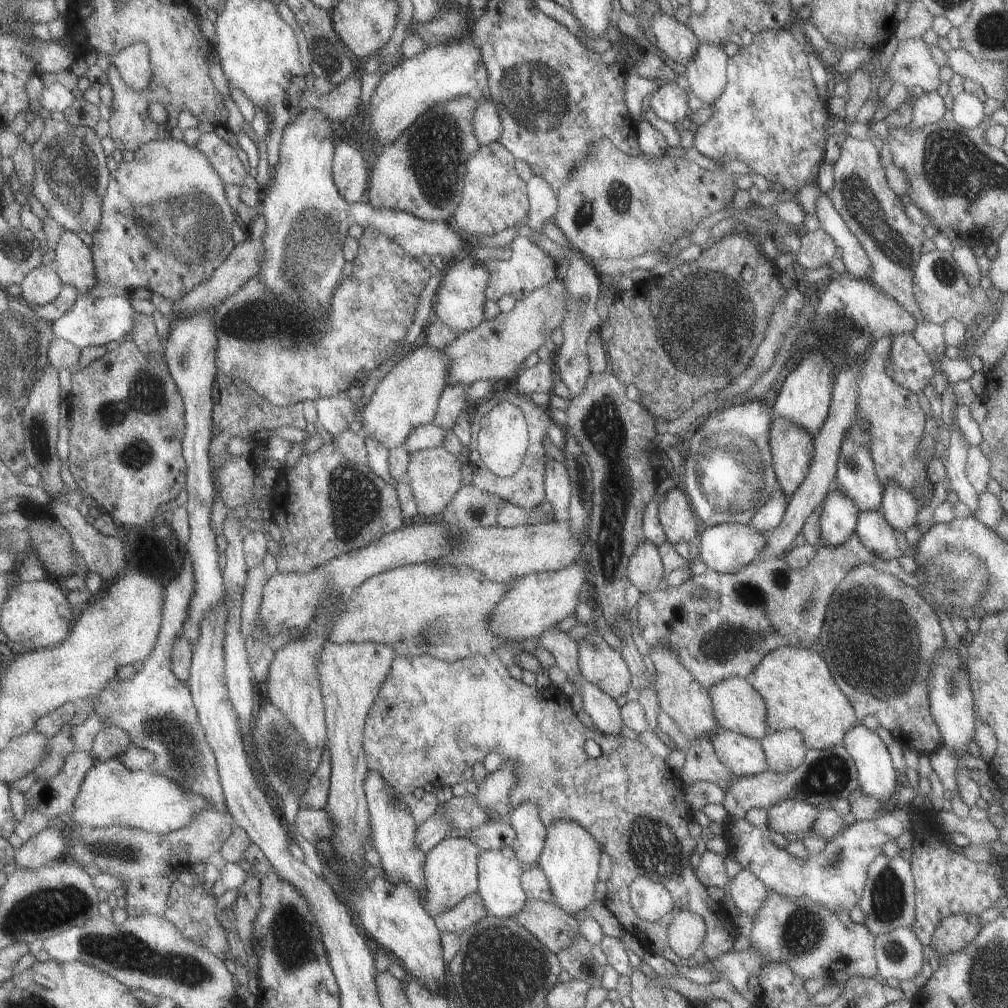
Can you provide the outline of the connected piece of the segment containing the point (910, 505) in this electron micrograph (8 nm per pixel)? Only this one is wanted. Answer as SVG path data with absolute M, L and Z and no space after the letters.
M890 482L883 488L879 511L894 530L904 533L917 524L917 516L921 510L916 498L902 486Z

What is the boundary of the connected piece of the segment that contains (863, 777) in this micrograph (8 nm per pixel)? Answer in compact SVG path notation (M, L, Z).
M859 722L856 727L850 728L850 731L846 732L842 746L854 760L859 789L866 796L887 802L895 795L899 790L898 772L895 771L891 756L876 731L870 731Z

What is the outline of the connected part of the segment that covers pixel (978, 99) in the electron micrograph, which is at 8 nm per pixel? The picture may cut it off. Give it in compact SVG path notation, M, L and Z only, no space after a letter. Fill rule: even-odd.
M965 91L956 94L950 106L952 121L960 128L972 129L983 122L986 110L984 110L983 96L972 95Z

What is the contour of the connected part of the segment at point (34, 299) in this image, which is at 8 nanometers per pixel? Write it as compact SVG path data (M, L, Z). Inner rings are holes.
M44 264L30 272L22 282L21 299L26 300L30 305L44 306L54 303L65 287L65 282L62 281L54 266Z

